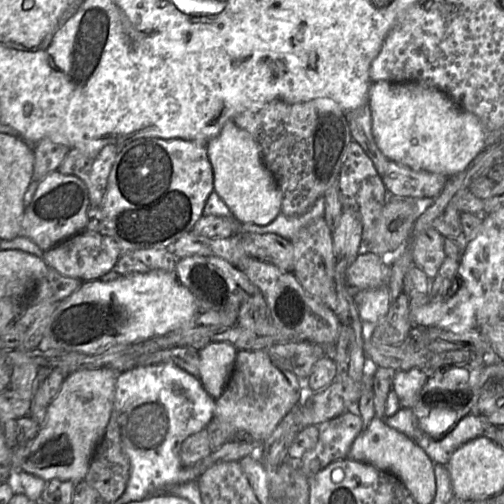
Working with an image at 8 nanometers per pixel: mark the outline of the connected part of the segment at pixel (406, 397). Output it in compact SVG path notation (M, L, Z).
M417 368L394 371L391 390L397 394L401 408L414 406L427 380L426 374Z

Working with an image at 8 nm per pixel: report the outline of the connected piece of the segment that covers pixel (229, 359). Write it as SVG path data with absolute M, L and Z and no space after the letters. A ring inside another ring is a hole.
M227 341L211 342L199 350L198 378L207 393L216 400L229 383L238 351Z

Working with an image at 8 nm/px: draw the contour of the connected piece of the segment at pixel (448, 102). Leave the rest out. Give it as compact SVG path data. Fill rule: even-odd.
M374 81L369 90L367 105L372 116L374 139L387 158L413 170L441 174L447 178L465 171L503 132L503 129L488 132L476 115L463 109L442 89L423 82Z

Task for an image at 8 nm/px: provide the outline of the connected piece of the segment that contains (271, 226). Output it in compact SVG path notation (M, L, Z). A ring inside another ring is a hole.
M321 197L316 201L313 207L302 215L288 216L279 213L278 216L267 225L239 222L239 230L257 234L272 233L291 240L303 227L308 225L314 219L323 217L324 213L325 200Z

